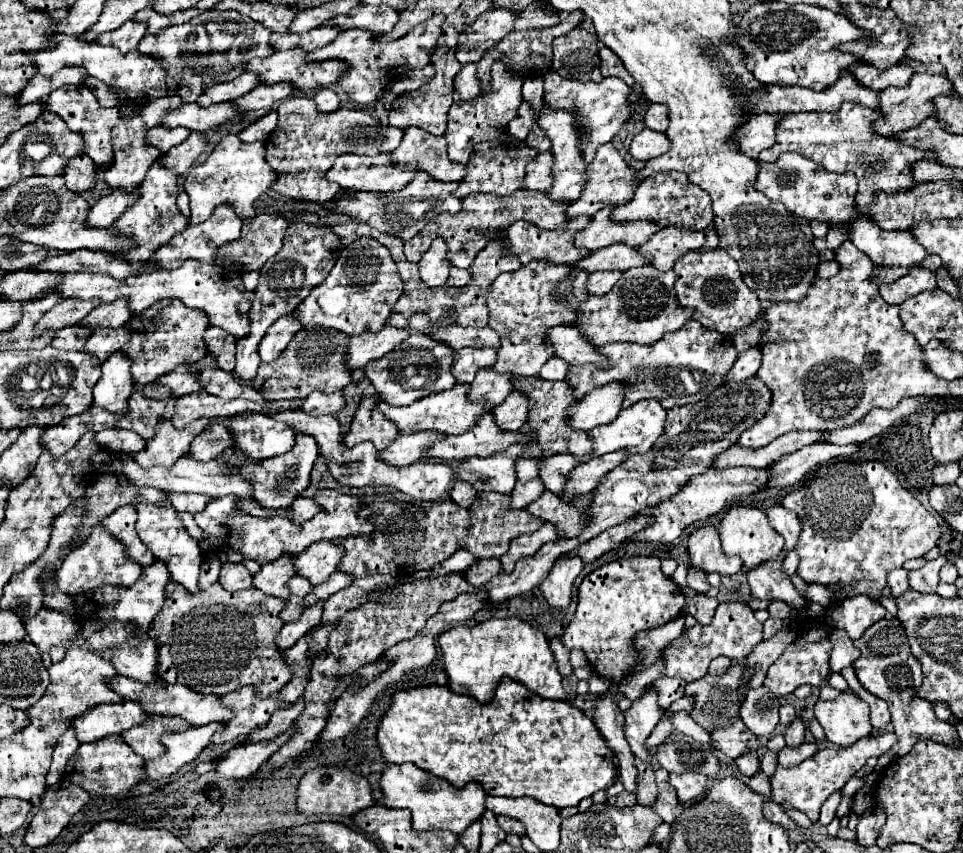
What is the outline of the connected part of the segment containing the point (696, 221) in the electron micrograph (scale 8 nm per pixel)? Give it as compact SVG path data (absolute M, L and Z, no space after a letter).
M669 172L669 174L655 174L649 176L649 180L643 180L631 202L625 206L617 206L611 212L613 222L633 222L633 220L649 220L655 222L659 228L675 226L675 228L691 228L691 230L703 230L709 224L713 224L713 212L711 212L711 198L705 190L697 188L683 176L681 172Z

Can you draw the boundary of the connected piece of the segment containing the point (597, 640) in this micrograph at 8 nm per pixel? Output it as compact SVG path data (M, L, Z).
M657 556L615 560L593 570L579 586L577 612L565 628L563 644L585 650L593 670L607 680L619 682L633 670L633 636L639 630L661 626L681 614L683 592L671 578L663 576L659 564Z

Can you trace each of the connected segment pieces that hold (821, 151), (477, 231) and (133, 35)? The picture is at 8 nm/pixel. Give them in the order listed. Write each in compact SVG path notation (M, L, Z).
M841 104L835 114L829 112L801 112L793 116L783 116L777 124L777 136L771 149L763 150L758 160L773 163L781 152L799 152L819 164L823 164L829 172L853 172L859 180L857 190L857 208L859 214L869 210L869 204L875 198L877 190L887 194L895 194L901 190L915 188L909 166L917 160L931 160L931 152L921 152L911 146L903 146L897 140L879 136L873 132L873 122L877 120L877 110L865 108L863 104Z
M517 190L509 196L493 196L493 194L469 194L463 198L463 208L457 214L439 214L435 216L411 242L405 244L405 256L411 262L419 262L421 256L429 250L435 238L443 238L447 244L447 258L457 268L469 268L479 254L487 246L491 238L503 232L509 224L517 220L525 220L529 224L539 226L541 230L547 228L561 228L567 222L565 210L569 204L553 202L545 192L531 192L531 190Z
M129 20L121 28L97 36L95 42L101 46L115 46L117 50L121 50L121 54L127 54L137 48L143 34L145 34L145 24L137 24L137 22Z

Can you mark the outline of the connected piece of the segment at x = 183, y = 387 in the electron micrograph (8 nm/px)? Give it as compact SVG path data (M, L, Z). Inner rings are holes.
M207 354L203 360L199 360L197 364L191 364L191 366L179 364L177 368L173 368L173 372L161 376L161 380L155 380L155 382L161 386L167 386L171 390L171 396L179 398L179 396L201 390L201 386L197 382L197 372L205 366L217 366L215 358L211 354Z

